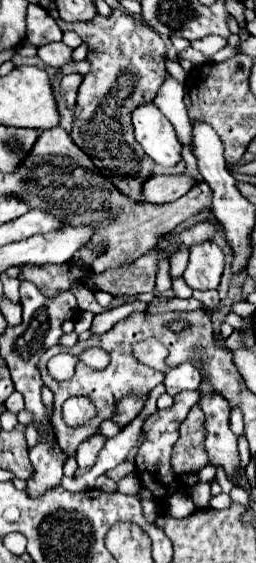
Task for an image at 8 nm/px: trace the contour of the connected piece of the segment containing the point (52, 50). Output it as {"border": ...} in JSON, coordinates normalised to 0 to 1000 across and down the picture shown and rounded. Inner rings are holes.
{"border":[[[199,75],[199,78],[160,82],[145,99],[152,99],[184,117],[238,121],[254,110],[277,110],[277,107],[285,107],[285,89],[262,85],[246,75]]]}

